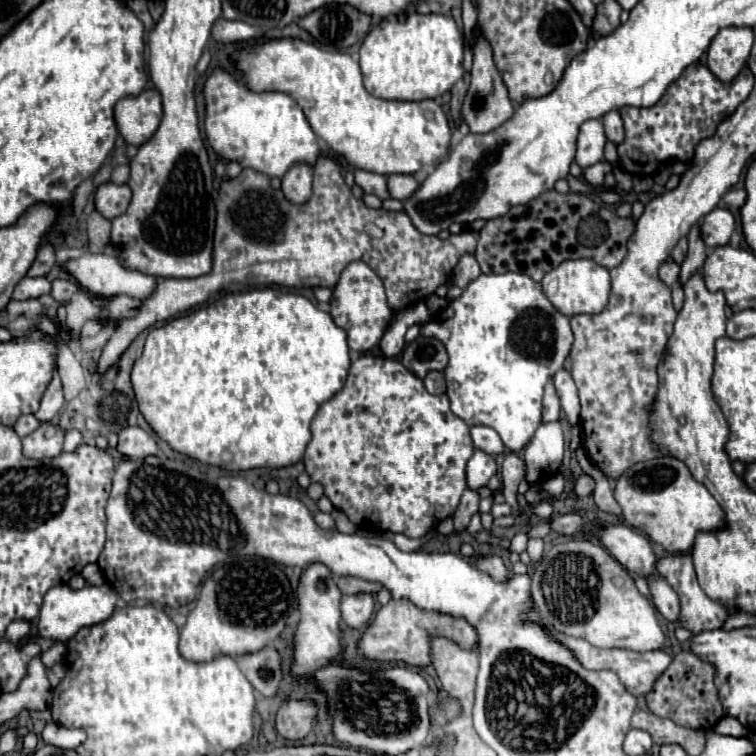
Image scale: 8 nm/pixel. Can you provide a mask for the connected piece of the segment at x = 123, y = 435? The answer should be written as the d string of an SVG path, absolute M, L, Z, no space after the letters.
M126 427L118 433L118 453L128 459L144 459L148 455L156 455L156 441L140 427Z

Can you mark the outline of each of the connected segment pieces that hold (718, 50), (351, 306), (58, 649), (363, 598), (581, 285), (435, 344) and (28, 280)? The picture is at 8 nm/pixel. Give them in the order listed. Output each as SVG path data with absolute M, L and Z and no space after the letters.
M726 27L718 31L708 47L708 69L720 81L732 81L746 65L754 45L754 31L748 27Z
M352 261L342 271L330 299L330 315L338 327L342 327L348 335L348 347L354 351L368 351L378 345L380 337L384 335L386 327L392 321L392 309L386 301L384 285L380 277L364 263L364 261Z
M56 641L48 651L42 653L42 663L46 667L52 667L54 663L62 662L66 657L66 643Z
M366 593L348 595L342 599L342 621L348 627L364 627L374 613L374 597Z
M592 259L564 261L544 275L544 295L566 317L574 317L582 313L600 313L608 303L608 293L610 293L608 269L600 267Z
M418 337L402 351L402 365L420 379L424 379L428 371L444 371L446 363L448 355L438 339Z
M24 277L18 287L14 289L14 299L32 299L32 297L40 297L44 293L50 291L50 281L46 277Z

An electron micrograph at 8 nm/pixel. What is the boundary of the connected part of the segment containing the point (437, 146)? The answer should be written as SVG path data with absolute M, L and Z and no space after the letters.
M270 39L260 45L246 45L230 55L236 69L244 73L246 87L250 91L282 91L288 93L304 111L312 131L322 137L334 153L346 157L346 161L358 169L392 175L392 173L416 173L422 165L438 163L448 155L450 127L442 107L432 101L386 101L370 95L362 85L358 61L348 53L302 41L302 39Z

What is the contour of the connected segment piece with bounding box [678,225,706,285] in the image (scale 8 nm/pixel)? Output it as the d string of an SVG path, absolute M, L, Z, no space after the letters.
M698 225L692 227L690 235L688 235L688 241L690 241L690 247L688 247L688 255L684 259L684 263L680 265L680 275L678 275L678 283L680 285L686 285L686 281L700 271L700 267L704 265L704 259L706 259L706 245L704 241L700 239L700 231L698 231Z

